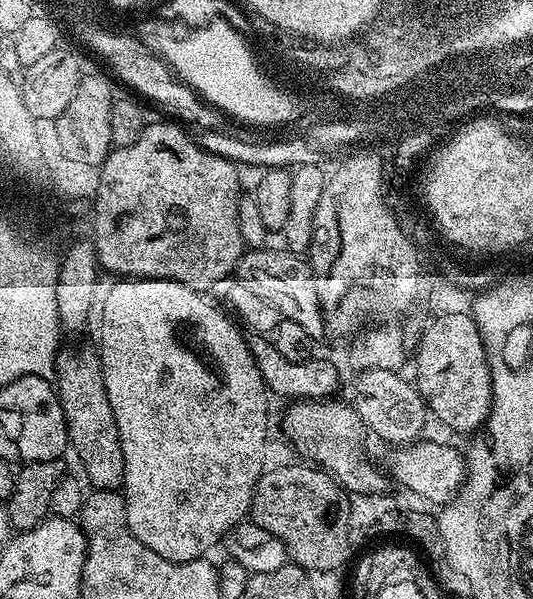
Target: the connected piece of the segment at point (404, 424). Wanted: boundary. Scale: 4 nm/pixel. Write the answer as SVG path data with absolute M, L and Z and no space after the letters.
M368 370L357 373L354 388L356 390L352 403L361 418L365 429L378 438L386 441L383 443L392 446L406 446L415 443L425 431L428 419L428 409L425 400L419 394L417 387L410 381L404 380L401 373L390 370Z

